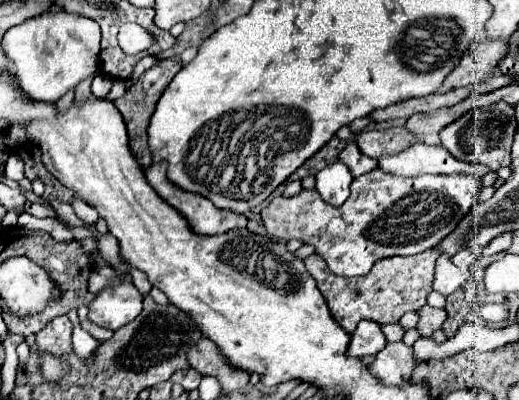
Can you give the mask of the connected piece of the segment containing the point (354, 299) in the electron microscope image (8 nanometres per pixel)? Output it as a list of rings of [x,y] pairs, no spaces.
[[[434,249],[418,253],[414,257],[386,257],[374,263],[372,271],[362,277],[340,277],[334,275],[320,255],[310,255],[304,259],[308,273],[318,281],[318,289],[328,301],[334,319],[352,333],[362,319],[376,321],[378,325],[396,323],[404,313],[418,311],[426,305],[426,297],[432,291],[434,263],[438,253]]]

